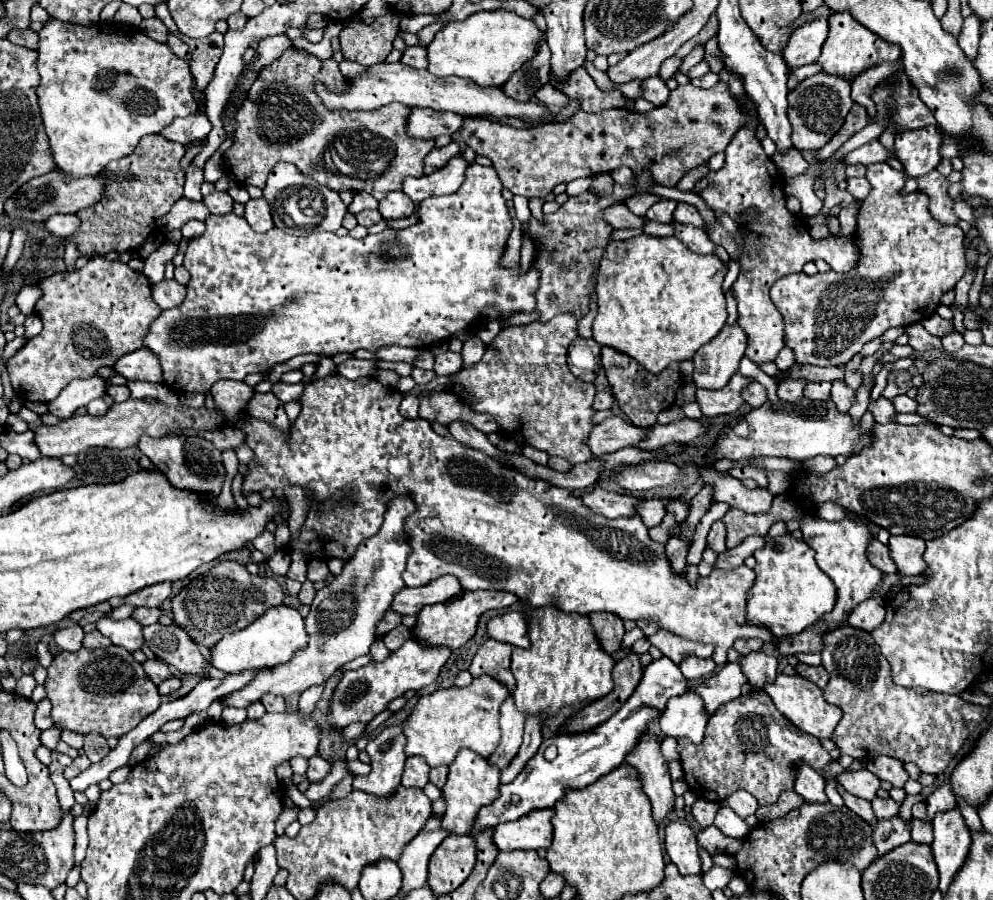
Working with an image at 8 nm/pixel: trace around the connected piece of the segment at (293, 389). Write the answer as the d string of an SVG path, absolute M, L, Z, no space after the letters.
M277 382L273 384L273 394L281 400L281 402L291 402L291 400L299 400L299 396L303 394L305 384L297 382L297 384L285 384L285 382Z

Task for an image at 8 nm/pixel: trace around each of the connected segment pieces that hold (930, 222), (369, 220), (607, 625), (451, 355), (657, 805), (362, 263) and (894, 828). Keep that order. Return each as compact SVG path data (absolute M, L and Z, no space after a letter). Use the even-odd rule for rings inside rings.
M887 162L869 164L865 178L873 186L871 196L861 204L857 216L857 244L861 248L861 260L851 272L825 272L807 276L804 272L781 278L771 288L771 300L779 308L785 320L785 346L793 348L799 364L813 366L841 366L849 362L869 340L881 336L893 326L911 326L935 314L941 296L953 290L965 274L965 252L963 252L963 230L959 226L939 224L929 216L927 196L913 192L901 196L899 190L905 184L905 176L893 170Z
M363 210L363 212L359 212L355 218L357 218L357 222L359 222L361 226L365 226L365 228L369 228L369 226L373 226L373 224L377 224L377 222L383 220L383 216L379 214L379 210Z
M595 612L595 616L589 616L591 626L595 630L595 636L601 644L601 648L613 656L623 642L625 636L625 628L623 628L623 620L615 618L615 616L607 616L605 612Z
M447 350L447 352L437 354L437 358L435 358L435 372L437 372L439 376L455 374L455 372L459 372L461 368L463 368L463 356L457 354L457 352Z
M647 732L643 744L639 744L639 748L631 752L631 756L627 756L627 764L631 764L637 770L643 792L647 794L653 806L653 820L661 824L673 810L675 794L671 790L669 768L659 754L659 742Z
M471 164L471 166L465 170L465 182L461 184L461 188L459 188L457 192L453 192L451 196L431 196L431 198L427 198L427 200L423 200L423 202L419 204L419 220L417 220L417 224L413 224L413 226L409 226L409 228L403 228L403 230L387 228L387 230L383 230L381 234L375 234L375 236L369 234L369 236L365 236L365 238L361 238L361 240L355 240L355 238L351 238L351 236L337 236L335 232L311 232L311 234L305 234L305 236L293 236L293 234L287 234L287 232L283 232L283 230L279 230L279 228L271 228L271 230L265 232L265 234L257 234L257 232L251 230L251 226L247 224L245 218L235 216L233 212L229 212L229 214L217 214L217 216L211 214L211 216L205 220L205 226L207 226L205 232L203 232L201 236L189 240L189 246L187 246L187 252L185 252L185 264L183 264L183 266L185 266L185 268L189 270L189 274L191 274L191 282L187 284L187 298L185 298L185 302L183 302L179 308L163 310L163 312L161 312L161 316L159 316L159 318L155 320L155 324L151 326L151 332L147 334L145 348L149 348L153 354L159 356L161 368L163 368L165 384L167 384L171 390L175 390L175 392L207 392L207 390L213 386L213 382L217 382L217 380L221 380L221 378L243 380L247 374L264 374L267 373L267 370L271 370L275 364L281 364L281 362L285 362L285 360L289 360L289 358L293 358L293 356L299 356L299 354L329 354L329 356L335 356L335 354L339 354L339 352L353 354L353 352L359 350L359 348L365 348L365 350L375 352L377 348L381 348L381 346L391 346L391 344L395 344L395 346L405 346L405 348L415 348L415 350L427 350L427 348L433 348L433 346L439 344L439 342L451 340L457 332L463 332L463 330L475 332L475 328L479 328L479 326L485 324L483 310L485 310L487 306L493 306L499 316L509 316L509 314L515 314L515 312L533 312L533 310L535 310L535 292L539 290L539 278L541 278L541 272L535 268L535 260L533 260L533 264L531 264L525 272L521 272L521 264L517 264L515 268L505 268L505 266L501 266L501 260L503 260L505 250L507 250L507 240L509 240L509 234L511 234L511 216L509 215L506 200L502 196L503 189L504 187L501 180L499 180L499 176L497 176L497 172L495 172L493 166L485 168L485 166L479 166L479 164Z
M889 818L889 820L879 820L875 826L875 846L879 850L879 856L909 842L911 834L909 834L911 826L909 820L901 820L901 818Z

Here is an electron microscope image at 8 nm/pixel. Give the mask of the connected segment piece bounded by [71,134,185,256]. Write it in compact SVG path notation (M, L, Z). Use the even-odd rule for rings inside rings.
M149 134L143 136L131 156L111 162L109 166L119 166L119 170L107 188L107 196L103 196L99 204L77 212L81 218L81 228L71 238L79 244L81 254L87 256L137 250L147 236L155 234L155 220L165 216L183 196L185 174L179 168L183 154L185 146L169 142L159 134Z

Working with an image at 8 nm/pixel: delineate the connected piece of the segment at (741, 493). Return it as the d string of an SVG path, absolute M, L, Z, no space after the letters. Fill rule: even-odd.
M715 468L701 470L701 476L705 484L715 486L713 496L717 502L727 502L731 508L743 510L747 514L767 514L771 508L773 496L769 494L769 490L763 490L763 488L749 490L737 478L723 476Z

